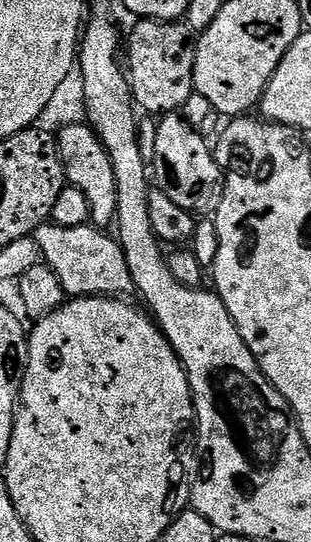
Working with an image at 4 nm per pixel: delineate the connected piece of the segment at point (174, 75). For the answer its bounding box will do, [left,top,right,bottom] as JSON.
[124,19,195,113]

